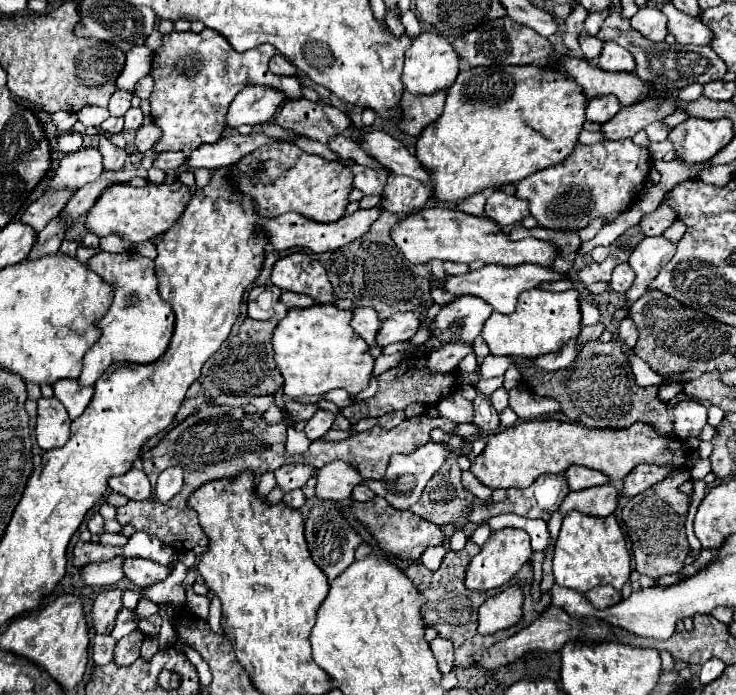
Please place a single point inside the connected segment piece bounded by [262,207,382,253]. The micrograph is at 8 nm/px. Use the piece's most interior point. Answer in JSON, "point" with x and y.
{"point":[289,230]}

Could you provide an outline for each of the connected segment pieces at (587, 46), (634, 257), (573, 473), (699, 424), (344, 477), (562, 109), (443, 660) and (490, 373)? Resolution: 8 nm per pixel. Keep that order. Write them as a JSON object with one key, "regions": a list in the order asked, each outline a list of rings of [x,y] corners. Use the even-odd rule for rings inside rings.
{"regions":[[[[586,31],[578,33],[578,43],[580,43],[580,49],[588,61],[596,61],[600,55],[600,49],[604,47],[604,41],[600,41],[596,35],[590,35]]],[[[664,235],[660,237],[646,237],[630,255],[630,267],[636,271],[636,281],[632,289],[626,293],[626,307],[630,307],[636,299],[640,299],[650,281],[656,277],[656,273],[670,261],[670,257],[676,253],[676,243],[666,241]]],[[[570,467],[566,471],[566,479],[568,479],[568,485],[572,491],[610,483],[610,479],[604,477],[604,473],[596,473],[594,469],[588,469],[588,467]]],[[[680,401],[674,407],[674,429],[680,435],[680,439],[698,437],[702,427],[706,425],[708,411],[698,401]]],[[[334,461],[318,471],[316,497],[320,501],[344,501],[352,495],[352,489],[362,481],[364,479],[352,465]]],[[[522,65],[504,69],[472,67],[460,71],[456,83],[448,89],[444,113],[422,131],[416,143],[416,157],[434,175],[434,199],[456,207],[460,201],[486,187],[498,189],[502,185],[518,183],[540,169],[562,163],[574,151],[578,135],[584,129],[586,105],[588,99],[584,97],[580,85],[576,85],[568,73],[560,73],[560,69],[552,65]]],[[[436,637],[432,643],[430,643],[432,651],[434,651],[434,657],[438,661],[438,669],[440,673],[450,673],[452,667],[454,667],[454,651],[452,651],[452,643],[442,639],[442,637]]],[[[488,355],[488,357],[484,357],[484,361],[480,363],[480,377],[482,377],[482,379],[490,379],[490,377],[504,375],[510,365],[512,365],[512,357]]]]}

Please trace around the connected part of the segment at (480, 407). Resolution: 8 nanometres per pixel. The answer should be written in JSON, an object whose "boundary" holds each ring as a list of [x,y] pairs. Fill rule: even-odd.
{"boundary":[[[478,395],[478,397],[474,399],[474,409],[476,409],[476,413],[474,413],[474,423],[482,429],[482,433],[492,431],[492,429],[498,427],[498,423],[500,423],[500,421],[498,421],[498,413],[496,413],[496,409],[492,407],[488,395]]]}

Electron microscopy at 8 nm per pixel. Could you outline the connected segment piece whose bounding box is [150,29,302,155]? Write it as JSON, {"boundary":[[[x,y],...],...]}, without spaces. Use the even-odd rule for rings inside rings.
{"boundary":[[[172,29],[168,35],[164,35],[162,45],[154,51],[150,71],[154,77],[150,115],[154,125],[158,125],[164,133],[154,151],[182,151],[190,155],[204,143],[216,143],[226,129],[224,119],[228,105],[246,85],[276,87],[282,89],[288,99],[300,99],[302,87],[296,77],[278,77],[268,69],[272,55],[272,45],[260,45],[246,53],[238,53],[220,33],[212,29],[204,29],[202,33],[178,33]],[[168,77],[174,77],[174,81],[168,81]]]}

